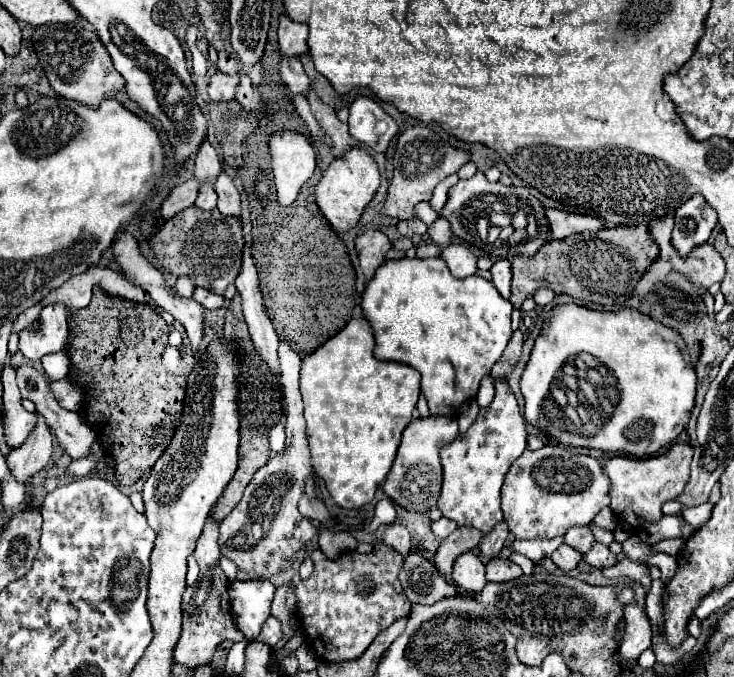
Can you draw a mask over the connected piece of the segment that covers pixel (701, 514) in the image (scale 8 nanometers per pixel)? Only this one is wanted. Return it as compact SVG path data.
M702 503L702 505L696 505L696 507L688 507L682 511L682 517L684 521L688 521L694 529L702 527L708 519L710 519L710 513L712 513L712 505L710 503Z

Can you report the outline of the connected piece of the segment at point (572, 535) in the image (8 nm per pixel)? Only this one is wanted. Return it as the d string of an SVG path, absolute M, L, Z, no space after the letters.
M572 527L564 535L564 543L570 545L572 549L578 549L580 553L586 553L590 549L590 545L594 543L594 537L588 527Z

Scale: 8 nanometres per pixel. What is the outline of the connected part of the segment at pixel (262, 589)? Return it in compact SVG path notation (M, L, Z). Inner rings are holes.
M234 581L228 587L236 627L248 641L256 639L262 623L270 615L274 599L274 585L270 581Z

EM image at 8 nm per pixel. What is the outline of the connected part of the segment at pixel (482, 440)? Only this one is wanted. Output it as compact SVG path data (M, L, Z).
M506 381L496 383L496 395L494 395L494 401L490 403L490 407L482 409L478 413L476 421L462 437L456 437L456 441L442 447L442 451L440 451L442 467L444 467L444 483L442 483L442 493L438 499L438 509L442 511L442 515L456 521L458 525L472 525L472 527L480 529L482 533L490 533L500 521L504 521L502 509L500 509L500 487L502 487L504 477L510 471L512 463L526 449L526 435L528 435L526 421L520 413L514 393L510 391Z

